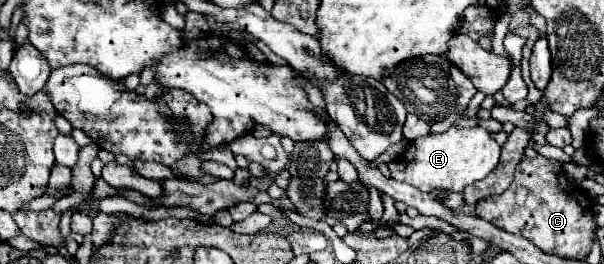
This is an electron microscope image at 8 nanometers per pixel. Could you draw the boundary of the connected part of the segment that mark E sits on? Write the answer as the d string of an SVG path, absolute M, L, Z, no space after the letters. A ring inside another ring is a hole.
M450 127L440 135L418 137L406 147L406 153L388 163L390 175L396 181L408 183L424 193L430 193L438 187L452 187L448 191L462 191L466 185L484 179L496 165L500 157L500 145L490 137L490 131L484 127Z

